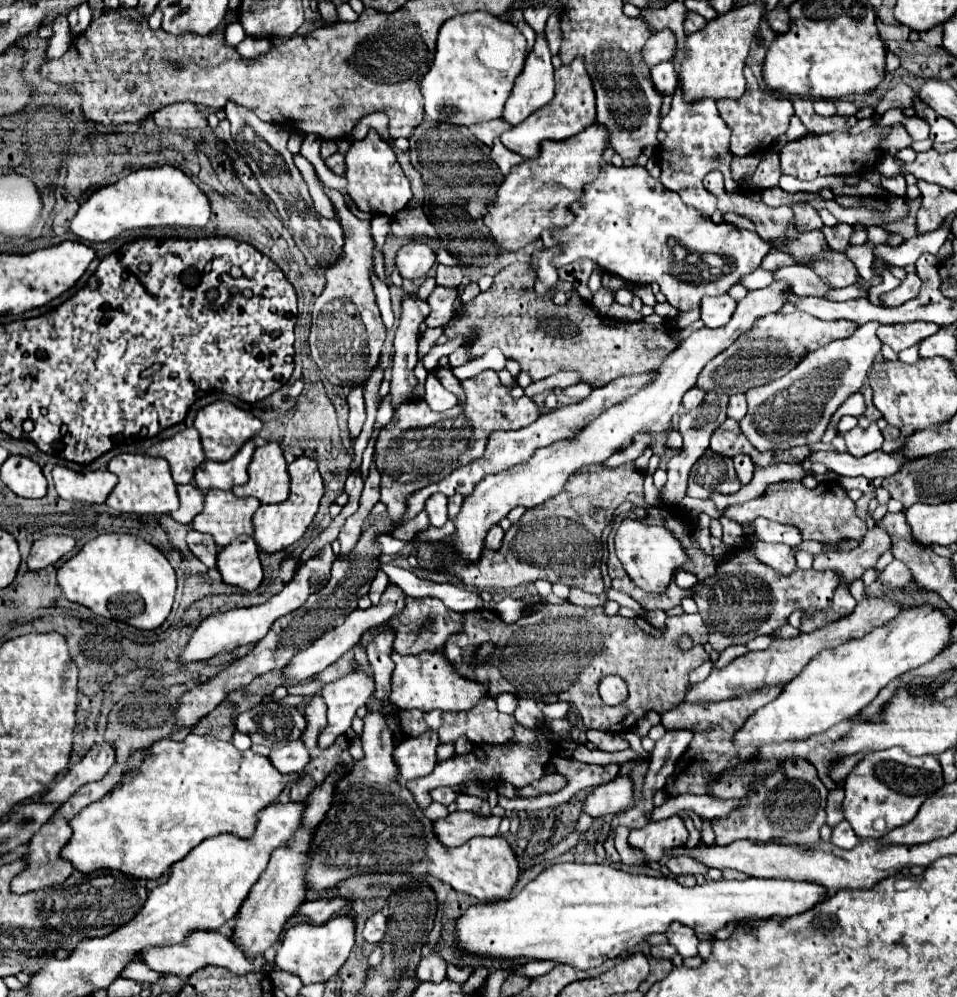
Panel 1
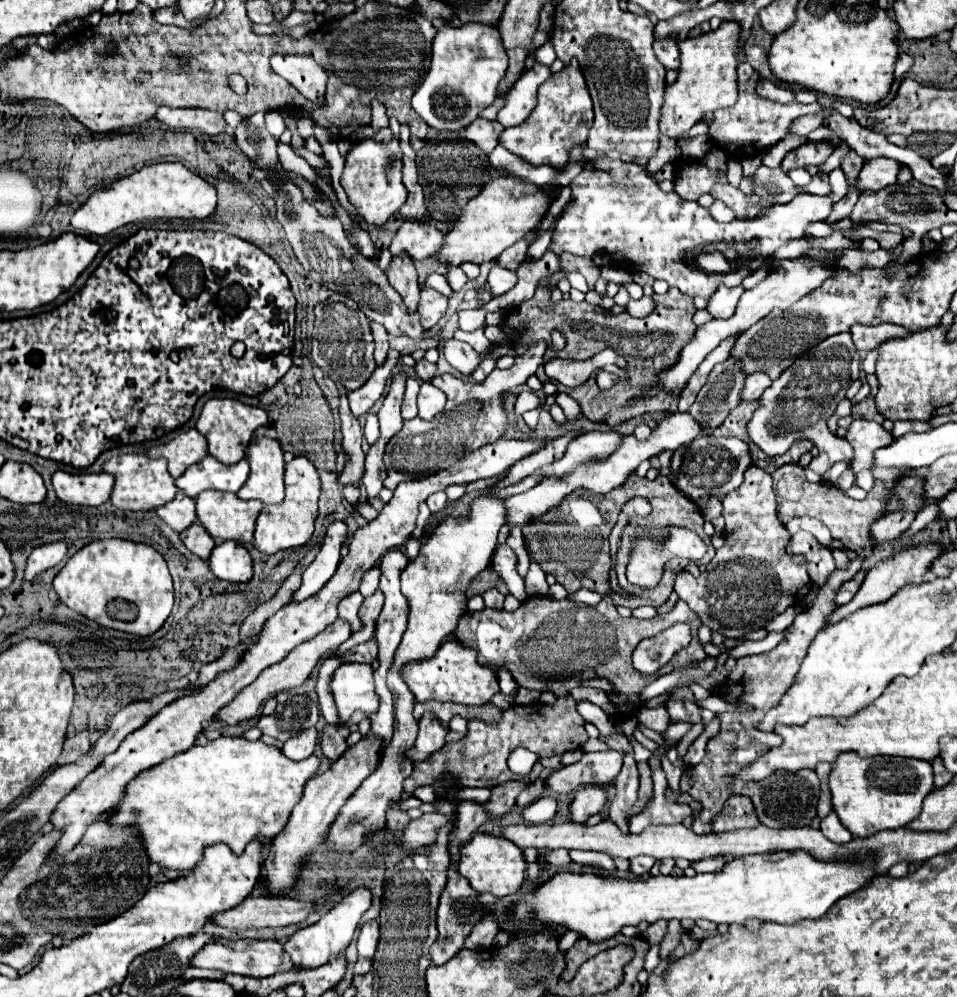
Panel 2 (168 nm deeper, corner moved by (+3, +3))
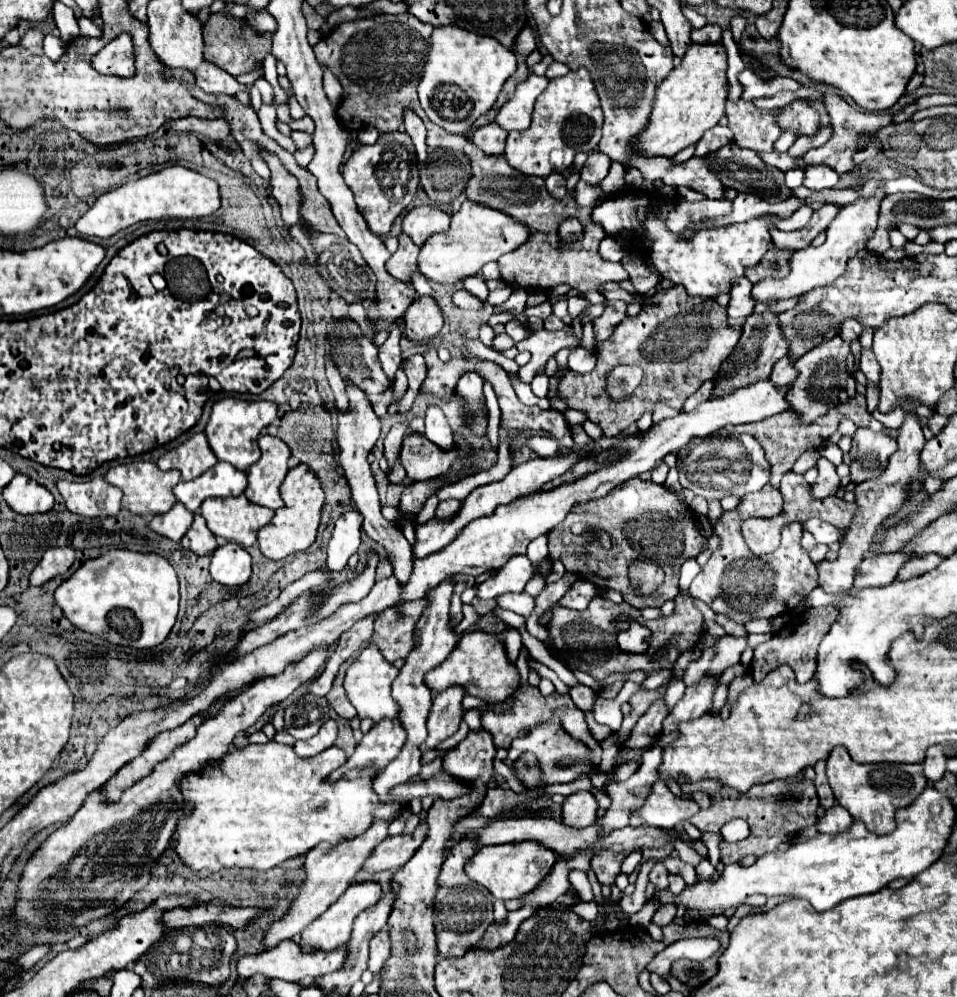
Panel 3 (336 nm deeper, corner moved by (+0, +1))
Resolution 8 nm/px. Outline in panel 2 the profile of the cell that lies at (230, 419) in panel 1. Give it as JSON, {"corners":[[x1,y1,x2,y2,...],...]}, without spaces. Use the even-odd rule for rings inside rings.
{"corners":[[214,398,208,400,200,412,200,418,196,422,196,430,208,440,208,452,220,460,222,464,236,464,244,458,246,448,254,436,254,430,268,424,268,416,262,408,242,404,240,400,230,398]]}

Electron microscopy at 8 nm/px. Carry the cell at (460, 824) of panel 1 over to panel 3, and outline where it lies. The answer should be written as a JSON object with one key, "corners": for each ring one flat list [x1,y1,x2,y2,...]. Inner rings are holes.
{"corners":[[427,822,419,824,415,834,399,834,387,836,381,844,375,846,373,854,365,860,365,872,381,872,381,870,397,870,401,868,421,846,427,836]]}

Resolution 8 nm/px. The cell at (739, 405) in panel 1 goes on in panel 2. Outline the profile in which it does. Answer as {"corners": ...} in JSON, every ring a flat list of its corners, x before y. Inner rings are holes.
{"corners":[[764,372,750,374,746,378,746,384,742,386,742,402,754,402,754,400,758,400,760,394,764,392,764,388,768,388,770,384,772,384,772,380]]}

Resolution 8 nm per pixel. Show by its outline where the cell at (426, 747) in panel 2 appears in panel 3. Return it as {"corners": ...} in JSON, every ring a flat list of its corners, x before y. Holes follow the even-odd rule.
{"corners":[[455,686,451,690,443,690,441,694,435,696,431,714,427,718,429,736,423,742,421,752,433,750,439,742,453,736,459,730,459,724,463,720,463,704,461,704,463,696,465,696,465,692,459,686]]}

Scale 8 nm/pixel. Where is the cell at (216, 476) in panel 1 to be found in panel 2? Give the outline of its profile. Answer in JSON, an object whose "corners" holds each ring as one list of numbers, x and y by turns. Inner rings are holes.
{"corners":[[206,456,198,464,192,464,182,478,176,480,176,486,196,498,202,490,220,490,220,492,238,492,248,478,248,458,242,458,238,464,222,464,212,456]]}

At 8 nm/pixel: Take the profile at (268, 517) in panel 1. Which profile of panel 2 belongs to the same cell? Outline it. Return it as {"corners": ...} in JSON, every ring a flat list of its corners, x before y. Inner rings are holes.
{"corners":[[296,456,292,462,286,464,286,498,282,504,264,506,254,530,254,546,264,554,274,554,278,550,304,546,312,532,314,532,314,520,318,516,318,496,320,496,320,476,314,468,314,464,304,458]]}

